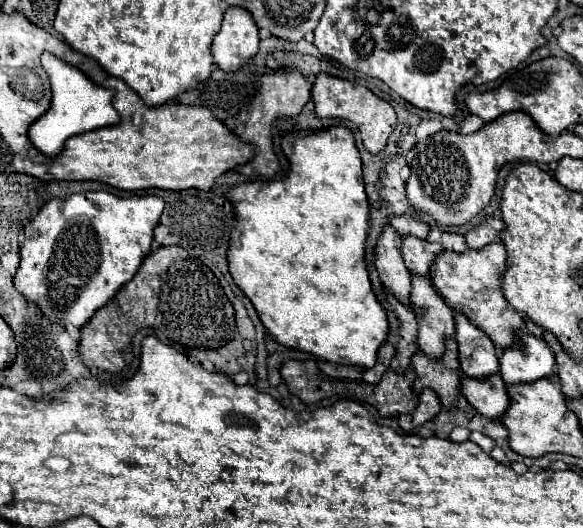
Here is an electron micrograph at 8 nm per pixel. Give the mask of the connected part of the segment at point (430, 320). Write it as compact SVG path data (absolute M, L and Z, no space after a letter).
M411 275L411 295L409 301L413 303L415 311L415 319L419 323L419 349L429 355L429 357L441 357L445 345L445 327L447 323L453 323L453 311L449 309L449 305L443 301L443 297L435 291L435 287L431 285L431 281L423 275Z

